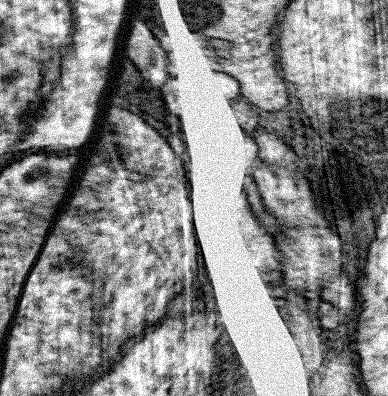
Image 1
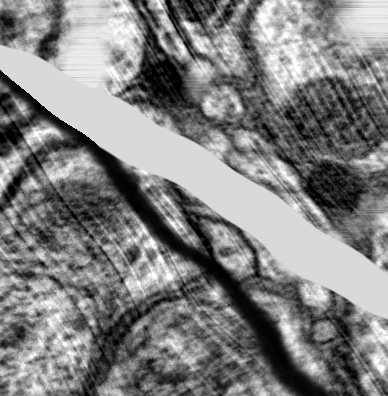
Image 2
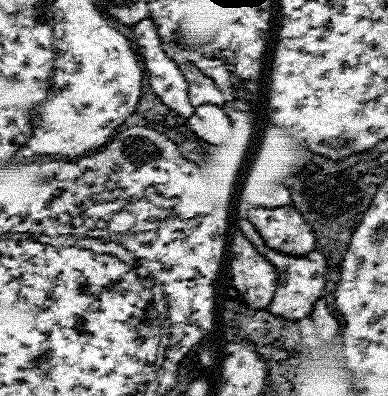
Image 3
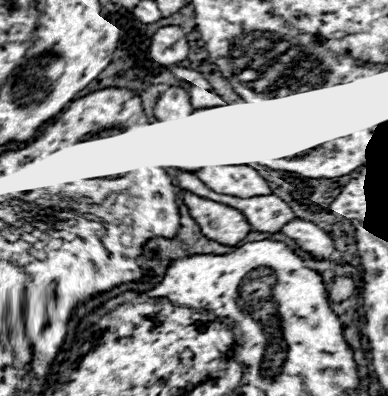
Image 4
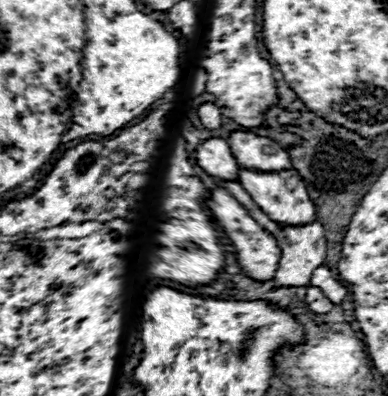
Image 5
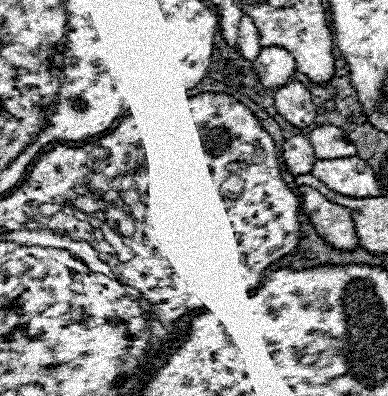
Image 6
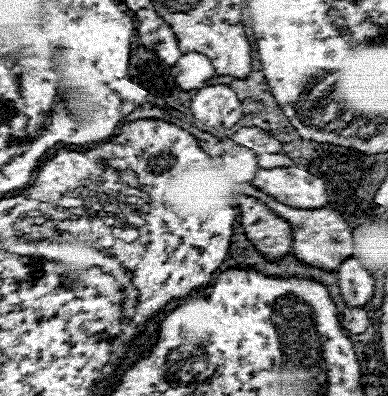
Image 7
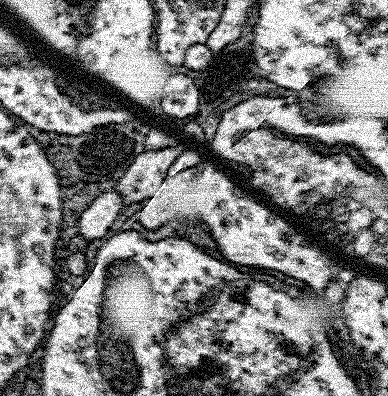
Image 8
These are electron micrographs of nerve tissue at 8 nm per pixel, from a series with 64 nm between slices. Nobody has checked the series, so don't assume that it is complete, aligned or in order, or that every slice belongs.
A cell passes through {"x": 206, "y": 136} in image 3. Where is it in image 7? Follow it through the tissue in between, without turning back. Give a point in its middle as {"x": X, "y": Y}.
{"x": 194, "y": 70}

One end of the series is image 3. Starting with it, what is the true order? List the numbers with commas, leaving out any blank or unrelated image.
3, 5, 1, 6, 7, 2, 8, 4

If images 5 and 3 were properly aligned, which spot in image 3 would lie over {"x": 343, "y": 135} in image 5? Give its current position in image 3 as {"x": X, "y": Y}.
{"x": 304, "y": 168}

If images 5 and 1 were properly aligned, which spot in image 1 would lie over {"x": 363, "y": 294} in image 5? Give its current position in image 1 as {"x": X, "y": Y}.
{"x": 371, "y": 314}

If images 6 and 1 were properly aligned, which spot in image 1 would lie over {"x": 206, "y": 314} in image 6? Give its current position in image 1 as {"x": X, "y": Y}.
{"x": 142, "y": 334}

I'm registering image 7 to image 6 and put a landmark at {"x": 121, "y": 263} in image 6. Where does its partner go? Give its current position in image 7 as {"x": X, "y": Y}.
{"x": 128, "y": 241}

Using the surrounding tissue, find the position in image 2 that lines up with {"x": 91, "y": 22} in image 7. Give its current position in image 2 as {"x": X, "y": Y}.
{"x": 111, "y": 23}

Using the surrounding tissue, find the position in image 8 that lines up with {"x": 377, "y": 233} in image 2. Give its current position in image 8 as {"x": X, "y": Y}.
{"x": 57, "y": 202}

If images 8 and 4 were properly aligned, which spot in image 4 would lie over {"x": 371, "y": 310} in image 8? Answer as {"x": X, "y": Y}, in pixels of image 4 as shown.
{"x": 15, "y": 378}

